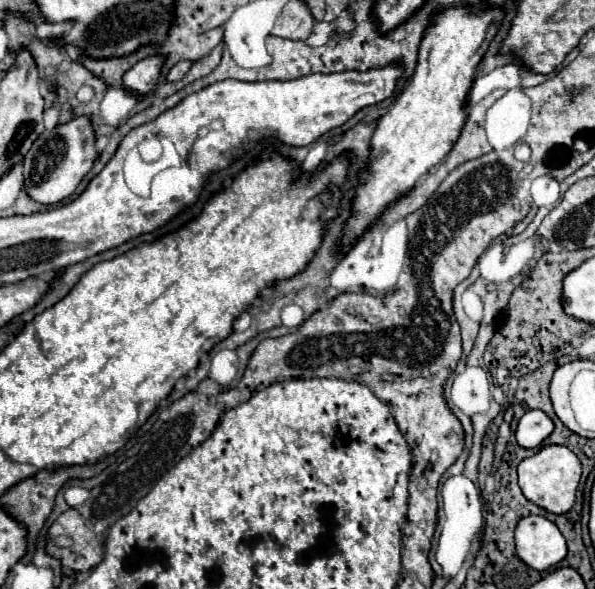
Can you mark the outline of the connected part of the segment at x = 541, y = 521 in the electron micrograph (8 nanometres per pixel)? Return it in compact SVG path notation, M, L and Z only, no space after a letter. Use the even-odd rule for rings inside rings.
M527 516L515 530L517 556L533 570L545 572L567 556L565 538L545 516Z

